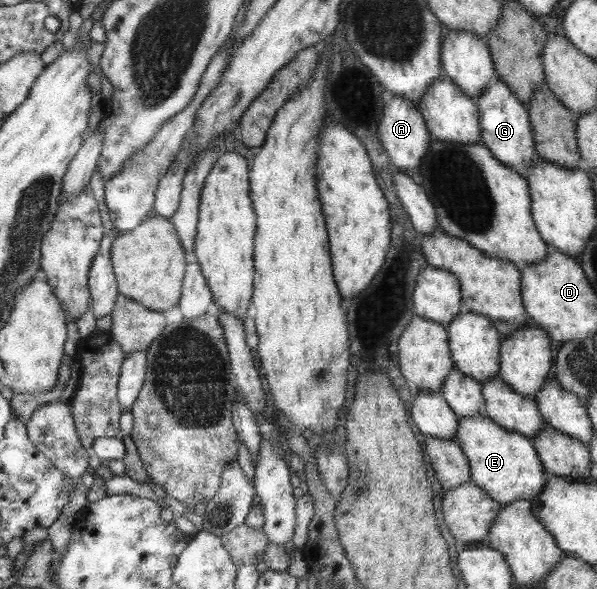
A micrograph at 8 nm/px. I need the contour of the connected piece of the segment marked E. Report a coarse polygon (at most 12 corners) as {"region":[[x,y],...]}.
{"region":[[483,412],[458,417],[470,480],[501,506],[547,474],[533,443]]}

